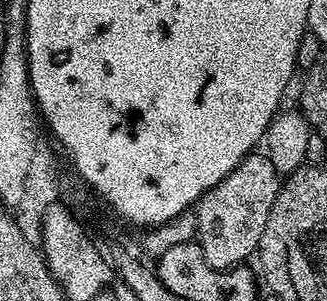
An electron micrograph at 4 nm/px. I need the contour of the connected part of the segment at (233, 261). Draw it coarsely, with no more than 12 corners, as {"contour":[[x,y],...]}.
{"contour":[[243,158],[194,207],[215,270],[260,248],[282,175]]}

